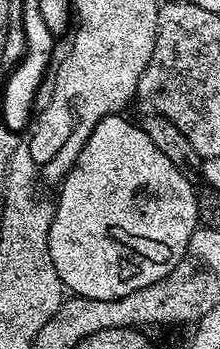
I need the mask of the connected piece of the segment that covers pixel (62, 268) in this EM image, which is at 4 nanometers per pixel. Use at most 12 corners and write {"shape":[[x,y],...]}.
{"shape":[[112,114],[60,183],[62,287],[131,296],[199,228],[190,175]]}

